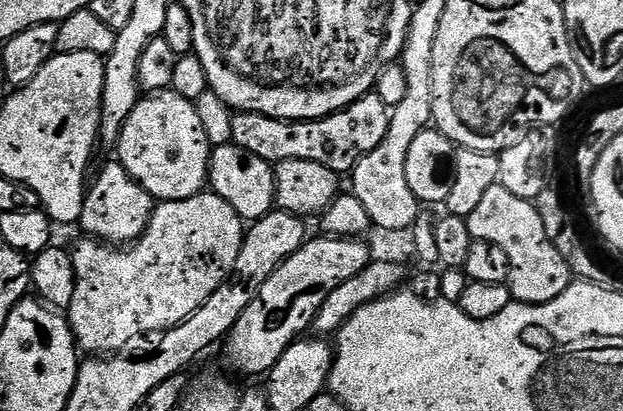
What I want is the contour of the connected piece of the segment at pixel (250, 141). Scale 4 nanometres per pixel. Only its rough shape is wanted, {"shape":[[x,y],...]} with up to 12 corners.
{"shape":[[372,91],[318,120],[239,112],[232,142],[350,174],[384,142],[391,111]]}

